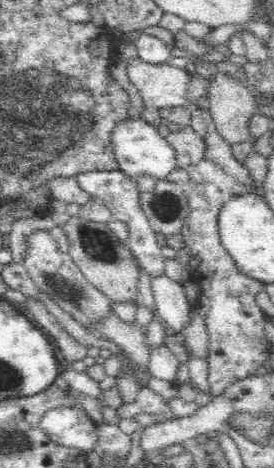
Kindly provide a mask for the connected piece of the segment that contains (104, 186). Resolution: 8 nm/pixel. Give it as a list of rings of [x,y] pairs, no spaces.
[[[117,169],[111,173],[95,171],[79,175],[76,179],[81,184],[81,188],[103,202],[106,209],[112,214],[113,219],[125,222],[129,227],[128,247],[134,257],[137,258],[138,266],[151,277],[150,281],[165,277],[166,258],[162,255],[162,250],[160,249],[161,239],[153,232],[153,228],[143,212],[140,193],[134,188],[132,178]]]

